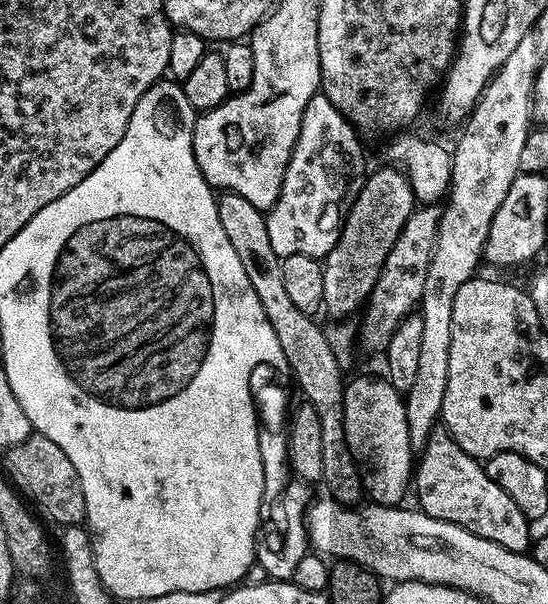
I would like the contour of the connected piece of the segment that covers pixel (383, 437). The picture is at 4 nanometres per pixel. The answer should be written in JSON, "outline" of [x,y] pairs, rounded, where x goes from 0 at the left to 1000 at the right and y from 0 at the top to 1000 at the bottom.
{"outline":[[[661,621],[655,627],[639,627],[628,651],[628,717],[642,743],[648,763],[661,783],[661,805],[675,833],[693,833],[701,839],[732,834],[734,826],[752,806],[752,781],[759,772],[757,748],[748,745],[745,730],[745,690],[735,656],[712,634],[710,627]]]}

